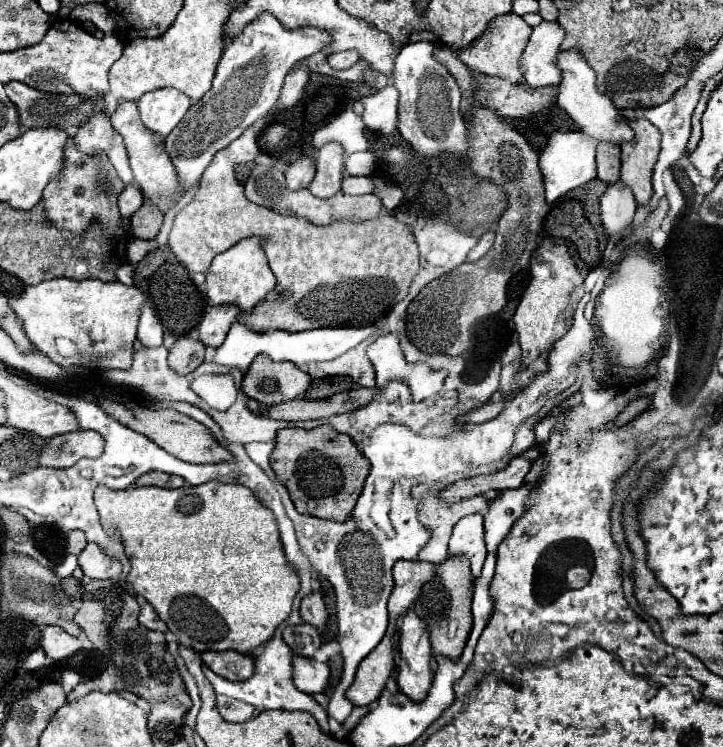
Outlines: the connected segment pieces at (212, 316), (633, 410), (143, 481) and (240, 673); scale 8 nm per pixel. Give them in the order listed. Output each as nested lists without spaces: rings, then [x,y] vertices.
[[[213,305],[199,323],[199,339],[203,341],[203,345],[219,347],[239,313],[241,311],[233,309],[233,305]]]
[[[637,399],[637,401],[633,401],[633,403],[629,403],[625,409],[623,409],[623,413],[617,417],[617,425],[623,425],[623,423],[627,423],[627,421],[631,421],[635,415],[639,415],[641,411],[645,411],[645,407],[649,405],[649,401],[645,401],[645,399]]]
[[[149,471],[145,475],[141,475],[135,481],[137,487],[145,487],[145,485],[155,485],[155,487],[183,487],[185,481],[183,477],[177,475],[169,475],[169,473],[159,473],[159,471]]]
[[[205,651],[201,653],[201,661],[219,677],[225,677],[229,681],[245,681],[253,673],[253,657],[243,655],[237,651]]]

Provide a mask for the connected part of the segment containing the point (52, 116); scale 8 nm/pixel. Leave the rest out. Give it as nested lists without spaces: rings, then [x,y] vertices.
[[[7,83],[7,97],[17,105],[21,125],[33,127],[57,127],[69,131],[71,127],[87,121],[91,113],[91,103],[81,97],[43,93],[23,83]]]

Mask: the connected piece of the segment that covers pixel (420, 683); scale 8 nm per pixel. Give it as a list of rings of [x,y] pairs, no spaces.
[[[409,611],[399,629],[399,689],[413,701],[421,701],[433,681],[431,671],[431,643],[425,623]]]

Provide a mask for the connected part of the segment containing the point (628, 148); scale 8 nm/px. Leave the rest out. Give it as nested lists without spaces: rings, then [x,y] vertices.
[[[647,119],[631,121],[631,129],[635,133],[635,139],[633,141],[625,141],[625,143],[619,145],[621,153],[623,153],[621,155],[621,181],[633,189],[635,201],[639,205],[645,205],[651,199],[651,193],[653,193],[653,189],[651,189],[651,173],[653,173],[653,165],[655,165],[657,155],[659,155],[661,133]]]

